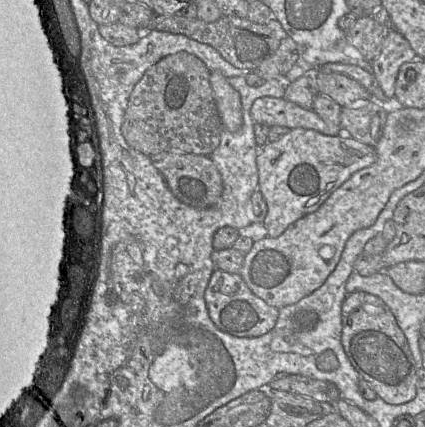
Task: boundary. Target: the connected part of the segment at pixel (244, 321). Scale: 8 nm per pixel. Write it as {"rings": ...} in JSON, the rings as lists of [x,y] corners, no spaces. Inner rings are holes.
{"rings":[[[216,268],[210,277],[204,297],[209,316],[215,326],[235,337],[262,336],[275,326],[278,318],[278,309],[254,295],[239,274]]]}

